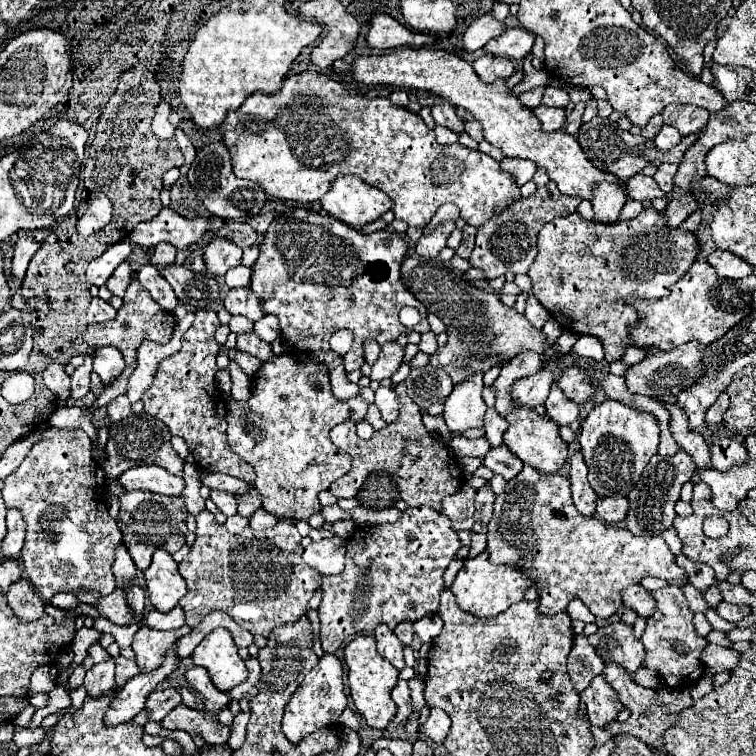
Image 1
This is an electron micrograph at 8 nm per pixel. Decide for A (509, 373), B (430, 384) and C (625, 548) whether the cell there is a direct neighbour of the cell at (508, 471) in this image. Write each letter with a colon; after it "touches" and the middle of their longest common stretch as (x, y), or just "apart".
A: apart
B: apart
C: touches (517, 474)

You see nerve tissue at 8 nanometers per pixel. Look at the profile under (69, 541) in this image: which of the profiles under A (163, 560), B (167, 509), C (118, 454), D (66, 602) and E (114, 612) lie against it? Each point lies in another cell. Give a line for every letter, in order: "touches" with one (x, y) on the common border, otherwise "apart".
A: apart
B: touches (120, 530)
C: touches (102, 471)
D: touches (61, 592)
E: touches (108, 594)

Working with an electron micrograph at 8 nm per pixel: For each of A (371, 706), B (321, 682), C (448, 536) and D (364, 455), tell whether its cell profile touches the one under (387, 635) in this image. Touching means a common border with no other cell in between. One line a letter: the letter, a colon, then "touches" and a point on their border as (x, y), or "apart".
A: touches (383, 656)
B: apart
C: touches (384, 624)
D: apart

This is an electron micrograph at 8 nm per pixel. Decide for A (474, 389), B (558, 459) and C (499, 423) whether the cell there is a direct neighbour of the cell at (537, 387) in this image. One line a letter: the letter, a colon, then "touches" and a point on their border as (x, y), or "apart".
A: apart
B: touches (526, 406)
C: apart

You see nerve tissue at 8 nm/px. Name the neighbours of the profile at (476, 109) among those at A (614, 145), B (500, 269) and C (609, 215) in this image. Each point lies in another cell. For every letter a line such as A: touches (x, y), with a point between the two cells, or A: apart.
A: touches (594, 165)
B: touches (562, 192)
C: touches (612, 184)

